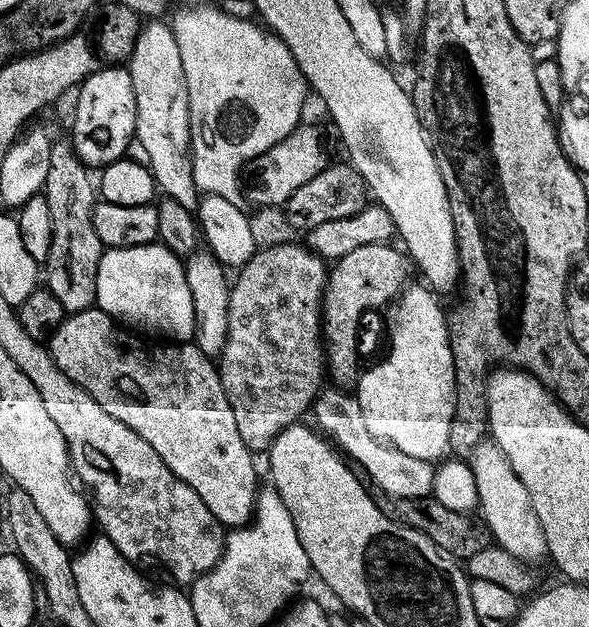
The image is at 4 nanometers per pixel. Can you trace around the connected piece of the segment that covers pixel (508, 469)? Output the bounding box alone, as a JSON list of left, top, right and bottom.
[471,440,548,564]

